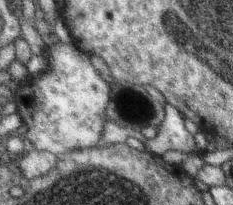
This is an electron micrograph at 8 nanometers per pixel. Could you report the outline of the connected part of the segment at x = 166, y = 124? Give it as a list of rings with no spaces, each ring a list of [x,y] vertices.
[[[165,103],[164,107],[164,120],[157,129],[156,137],[147,140],[144,147],[148,152],[159,156],[170,149],[184,154],[192,154],[197,149],[197,143],[193,134],[185,129],[186,118],[172,103]]]

